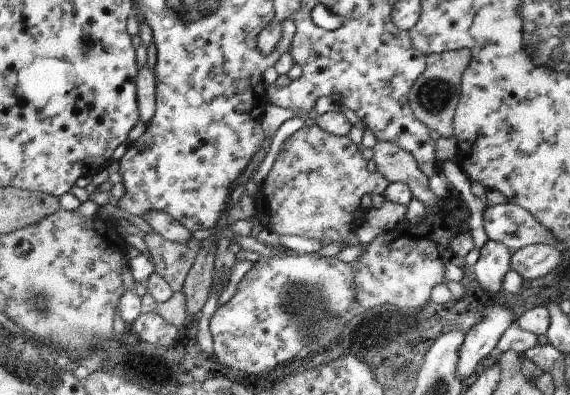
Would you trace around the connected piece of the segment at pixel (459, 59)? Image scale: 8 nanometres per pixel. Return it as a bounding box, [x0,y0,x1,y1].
[409,48,472,138]

